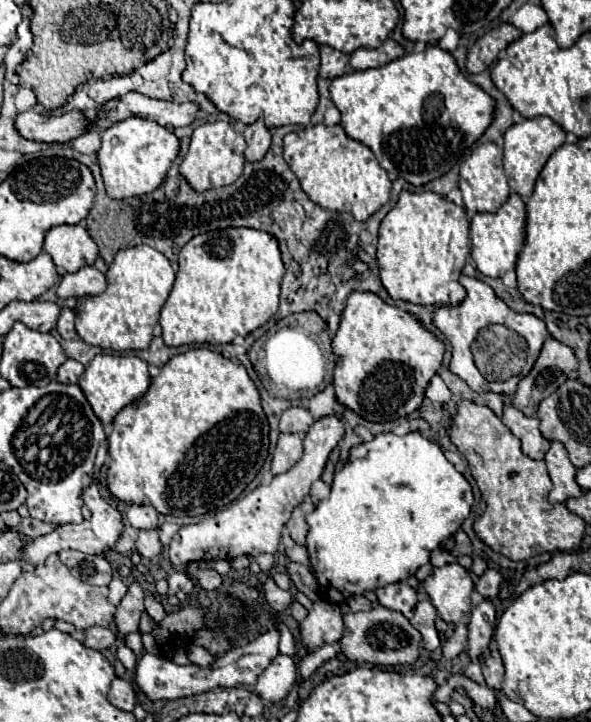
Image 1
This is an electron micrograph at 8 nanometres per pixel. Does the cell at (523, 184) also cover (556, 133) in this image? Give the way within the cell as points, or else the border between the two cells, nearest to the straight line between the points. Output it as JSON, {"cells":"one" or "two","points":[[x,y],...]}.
{"cells":"one","points":[[541,158]]}

